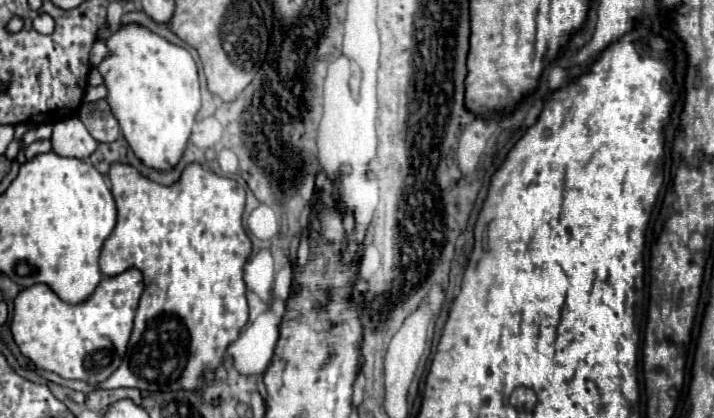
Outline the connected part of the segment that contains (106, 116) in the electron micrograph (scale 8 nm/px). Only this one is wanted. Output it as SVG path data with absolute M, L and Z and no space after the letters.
M106 99L100 101L84 101L80 107L80 119L86 125L86 129L90 131L90 135L98 141L98 143L114 143L120 137L120 127L118 121L114 119Z

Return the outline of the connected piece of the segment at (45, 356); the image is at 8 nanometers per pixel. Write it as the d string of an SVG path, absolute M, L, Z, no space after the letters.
M128 269L116 277L104 277L94 295L80 305L60 301L48 285L32 285L20 291L14 301L10 331L20 353L38 367L64 379L102 383L118 369L126 353L142 293L144 281L138 269Z

